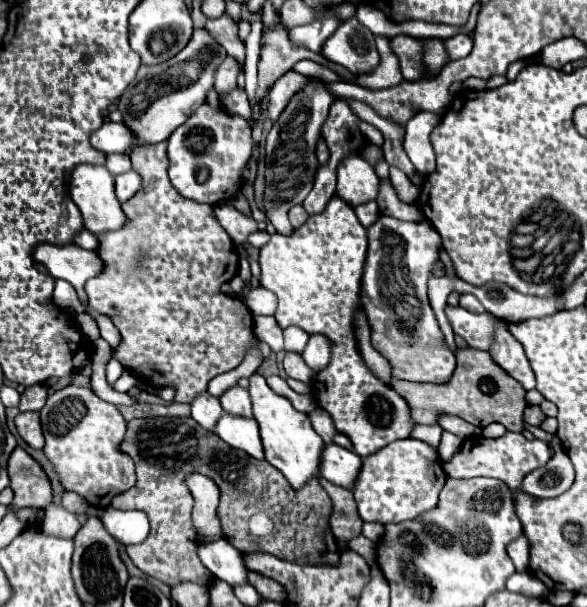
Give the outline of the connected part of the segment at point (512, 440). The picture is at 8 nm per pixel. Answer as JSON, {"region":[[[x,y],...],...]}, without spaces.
{"region":[[[507,432],[505,436],[491,440],[485,436],[471,436],[463,440],[463,446],[449,462],[443,462],[443,470],[449,478],[477,478],[477,476],[491,476],[497,480],[503,480],[511,490],[519,490],[525,474],[531,470],[545,466],[551,458],[551,448],[547,442],[535,438],[527,440],[519,432]]]}

